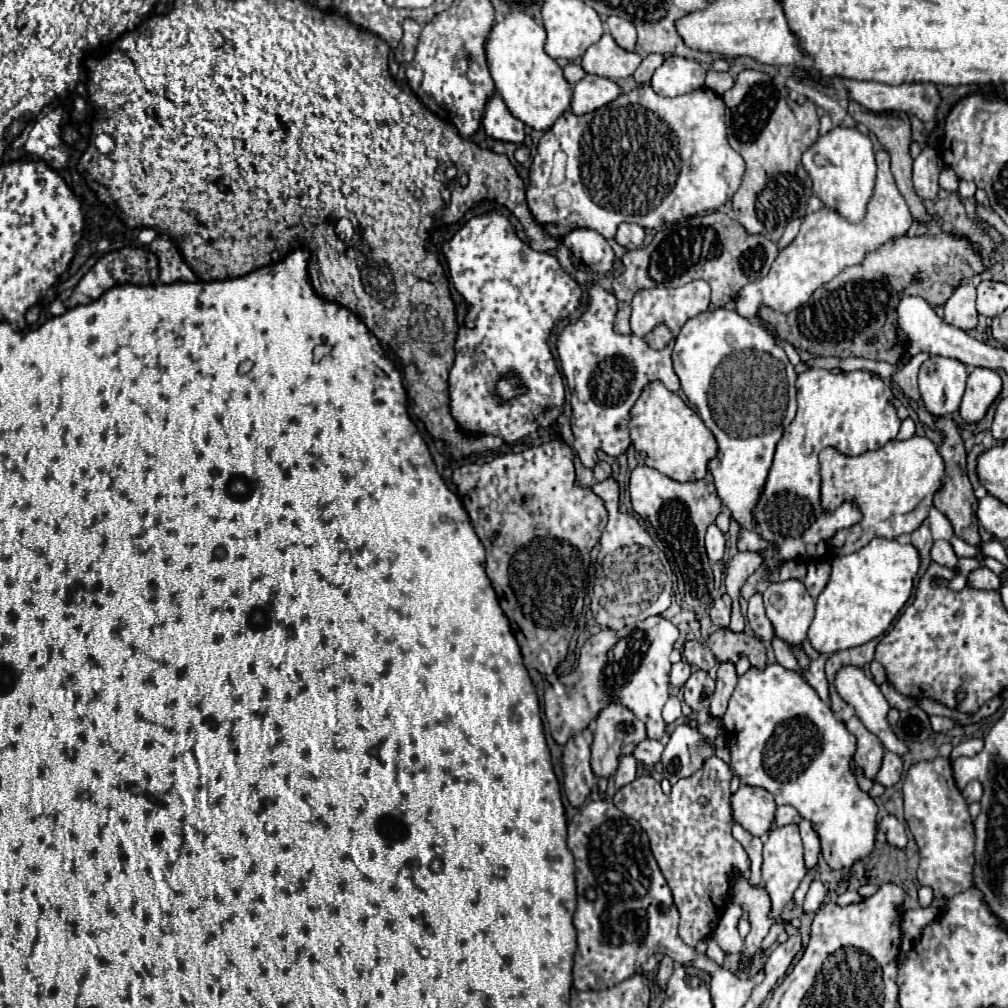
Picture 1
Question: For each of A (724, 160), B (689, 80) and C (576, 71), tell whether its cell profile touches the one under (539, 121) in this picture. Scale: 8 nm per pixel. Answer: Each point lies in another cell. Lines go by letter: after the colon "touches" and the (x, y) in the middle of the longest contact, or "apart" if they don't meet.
A: touches (557, 119)
B: apart
C: touches (565, 78)

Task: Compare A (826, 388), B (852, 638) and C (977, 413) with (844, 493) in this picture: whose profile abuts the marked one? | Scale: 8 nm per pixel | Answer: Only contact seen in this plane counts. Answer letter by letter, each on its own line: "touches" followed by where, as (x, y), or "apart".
A: touches (844, 501)
B: touches (864, 545)
C: apart

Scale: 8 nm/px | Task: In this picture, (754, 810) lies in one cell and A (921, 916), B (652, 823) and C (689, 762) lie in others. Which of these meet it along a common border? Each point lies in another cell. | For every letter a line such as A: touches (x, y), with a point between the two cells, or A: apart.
A: apart
B: touches (730, 805)
C: apart

